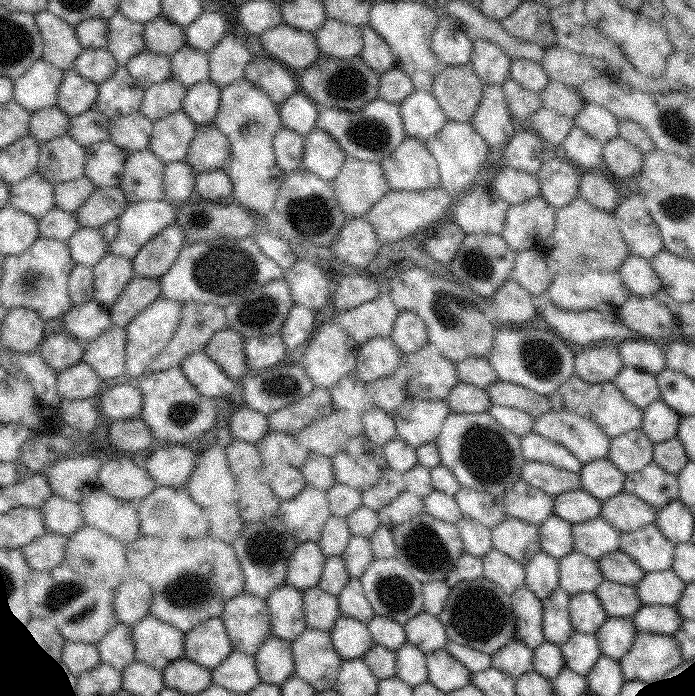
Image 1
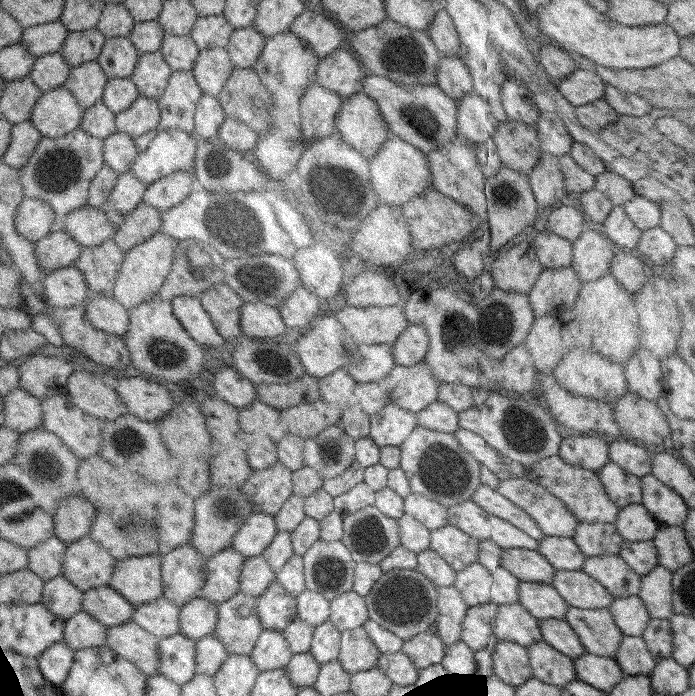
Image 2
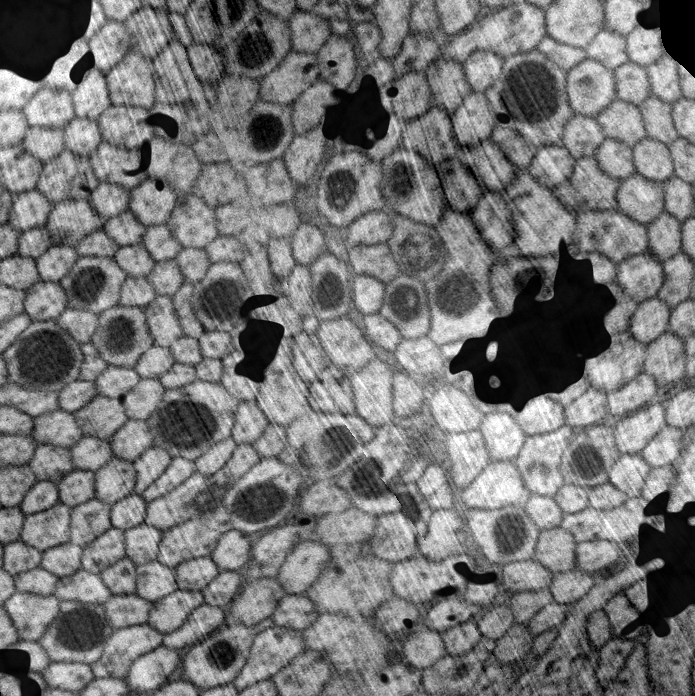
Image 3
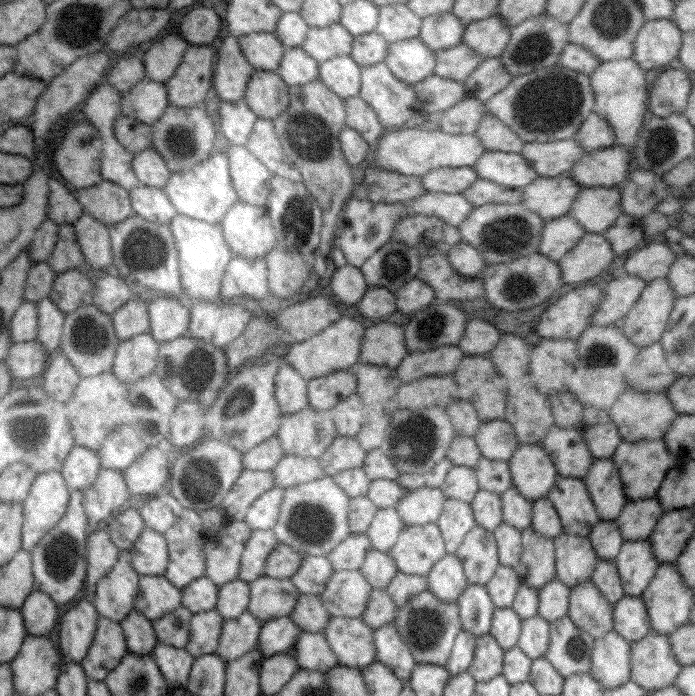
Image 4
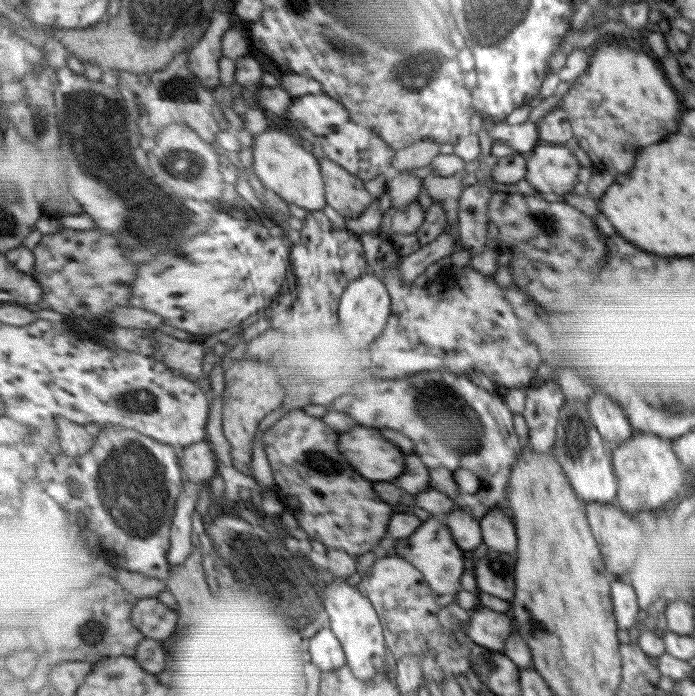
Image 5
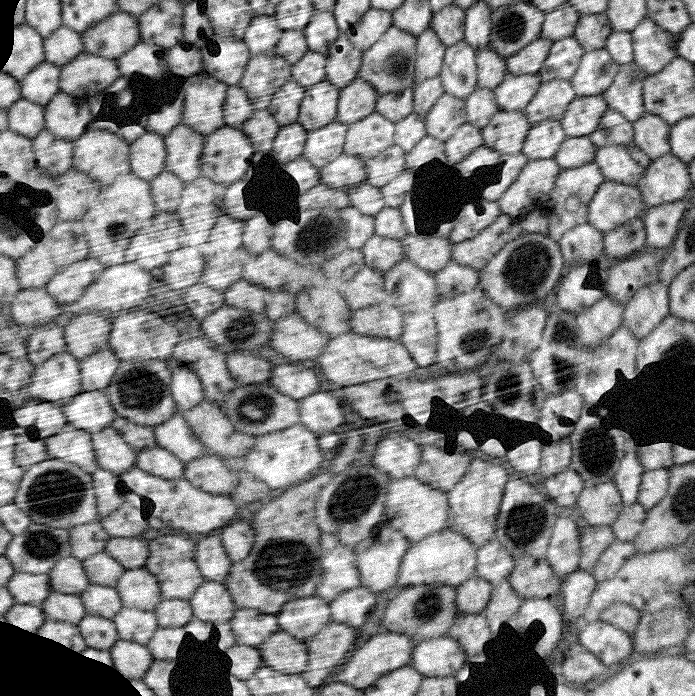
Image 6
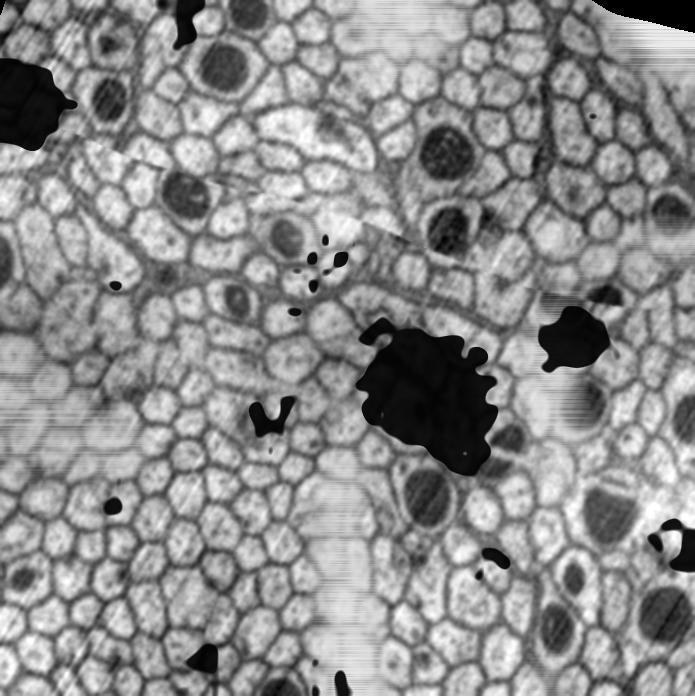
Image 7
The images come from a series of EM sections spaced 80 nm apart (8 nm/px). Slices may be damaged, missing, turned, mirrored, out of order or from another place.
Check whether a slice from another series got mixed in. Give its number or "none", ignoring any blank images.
5

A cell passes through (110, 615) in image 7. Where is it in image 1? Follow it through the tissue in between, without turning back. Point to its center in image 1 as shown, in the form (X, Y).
(447, 674)

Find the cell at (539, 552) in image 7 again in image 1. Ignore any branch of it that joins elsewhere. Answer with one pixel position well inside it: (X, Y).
(639, 278)

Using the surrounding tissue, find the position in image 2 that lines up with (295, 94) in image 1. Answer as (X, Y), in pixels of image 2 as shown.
(341, 53)

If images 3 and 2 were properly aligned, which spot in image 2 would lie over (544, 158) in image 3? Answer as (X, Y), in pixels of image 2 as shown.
(115, 157)

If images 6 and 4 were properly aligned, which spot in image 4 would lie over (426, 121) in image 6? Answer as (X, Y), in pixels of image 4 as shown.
(367, 583)

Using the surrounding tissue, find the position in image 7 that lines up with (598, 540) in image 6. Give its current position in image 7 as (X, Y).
(636, 331)

